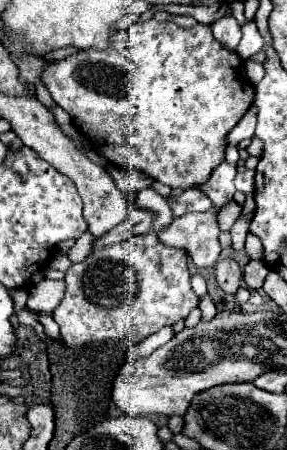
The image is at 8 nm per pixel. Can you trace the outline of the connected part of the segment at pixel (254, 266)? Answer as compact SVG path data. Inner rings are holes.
M249 261L243 269L243 281L245 281L245 287L251 289L251 291L259 291L265 277L267 277L269 269L265 267L265 263L261 261Z

